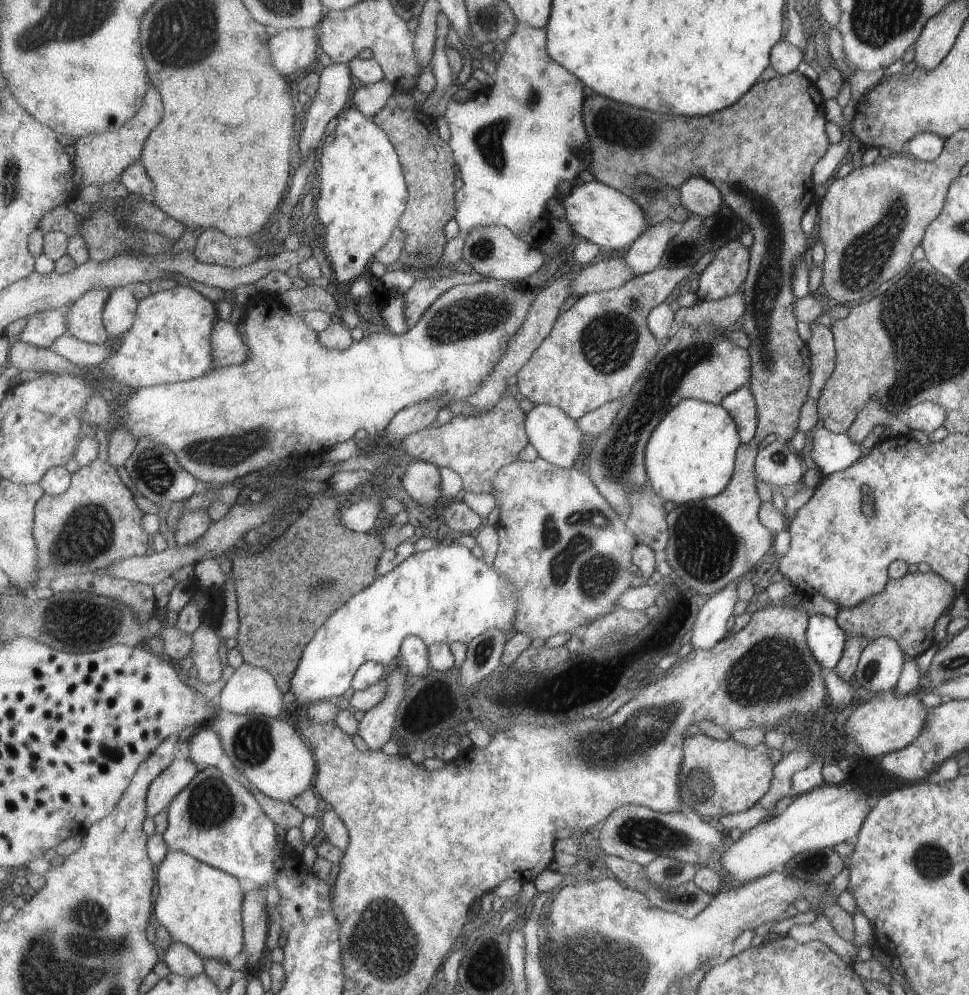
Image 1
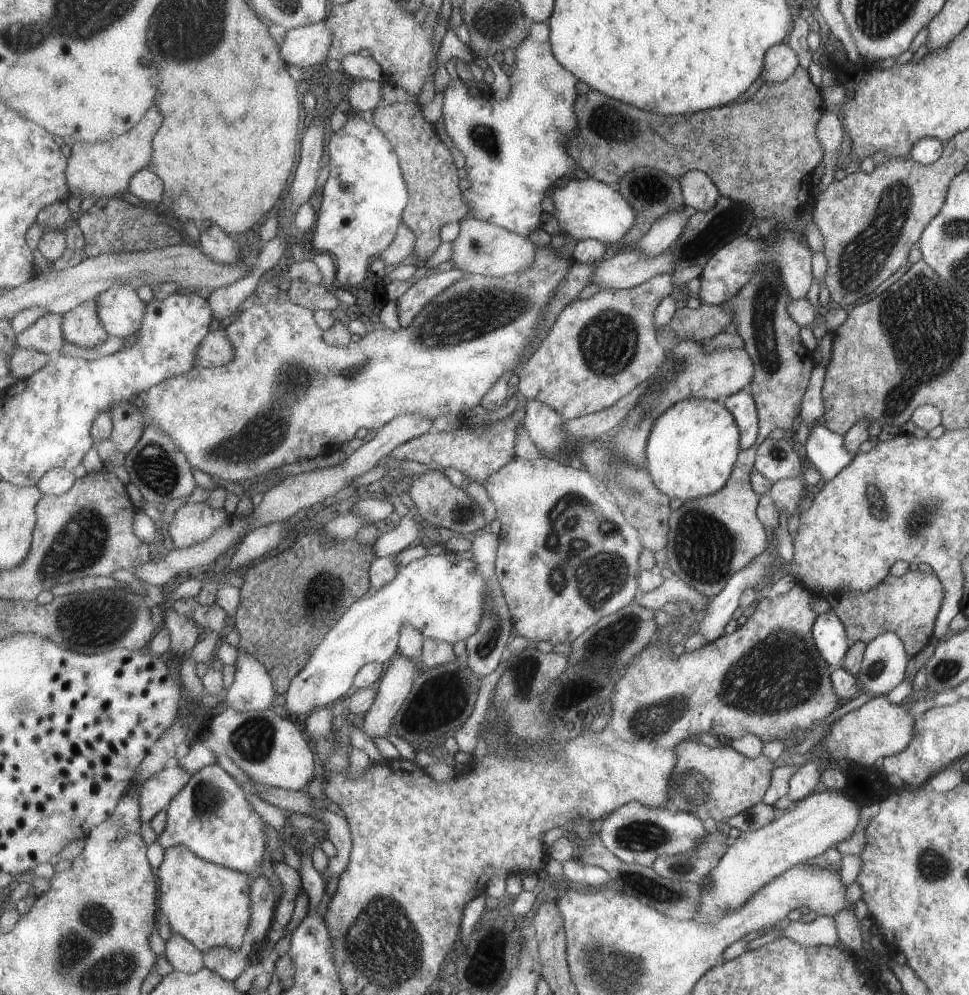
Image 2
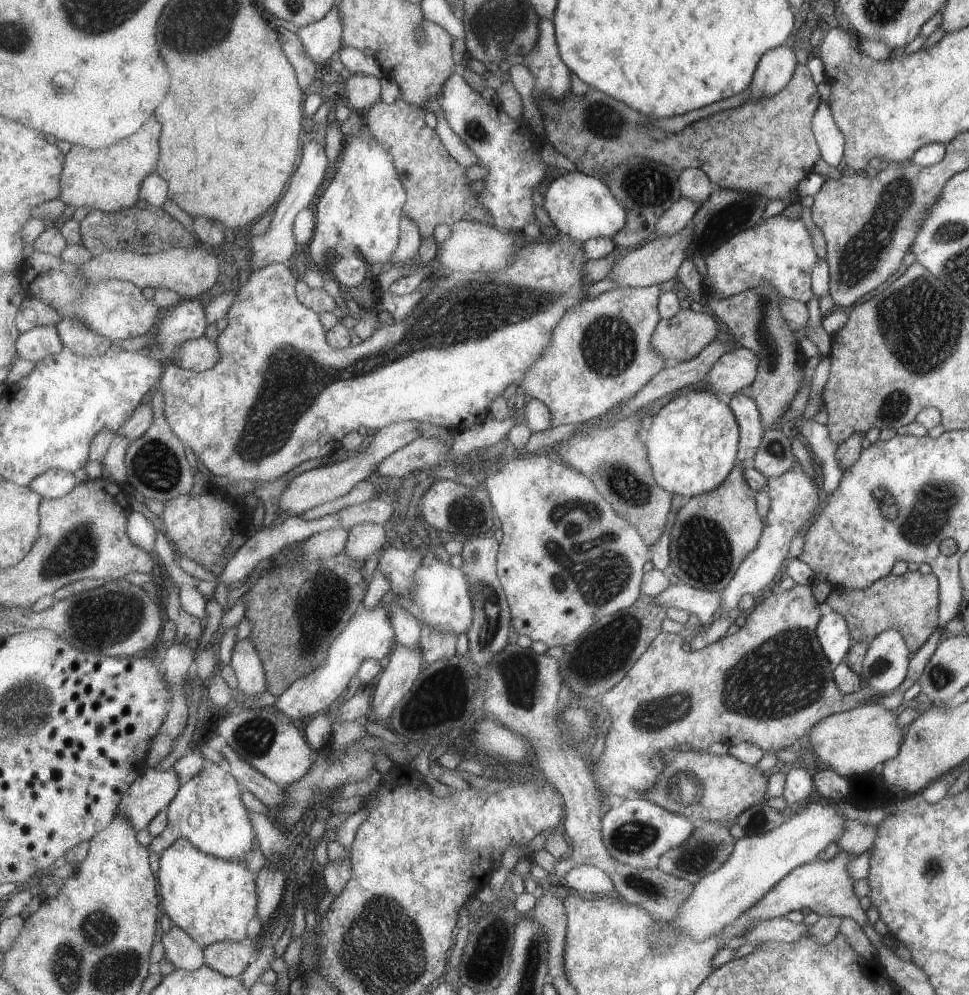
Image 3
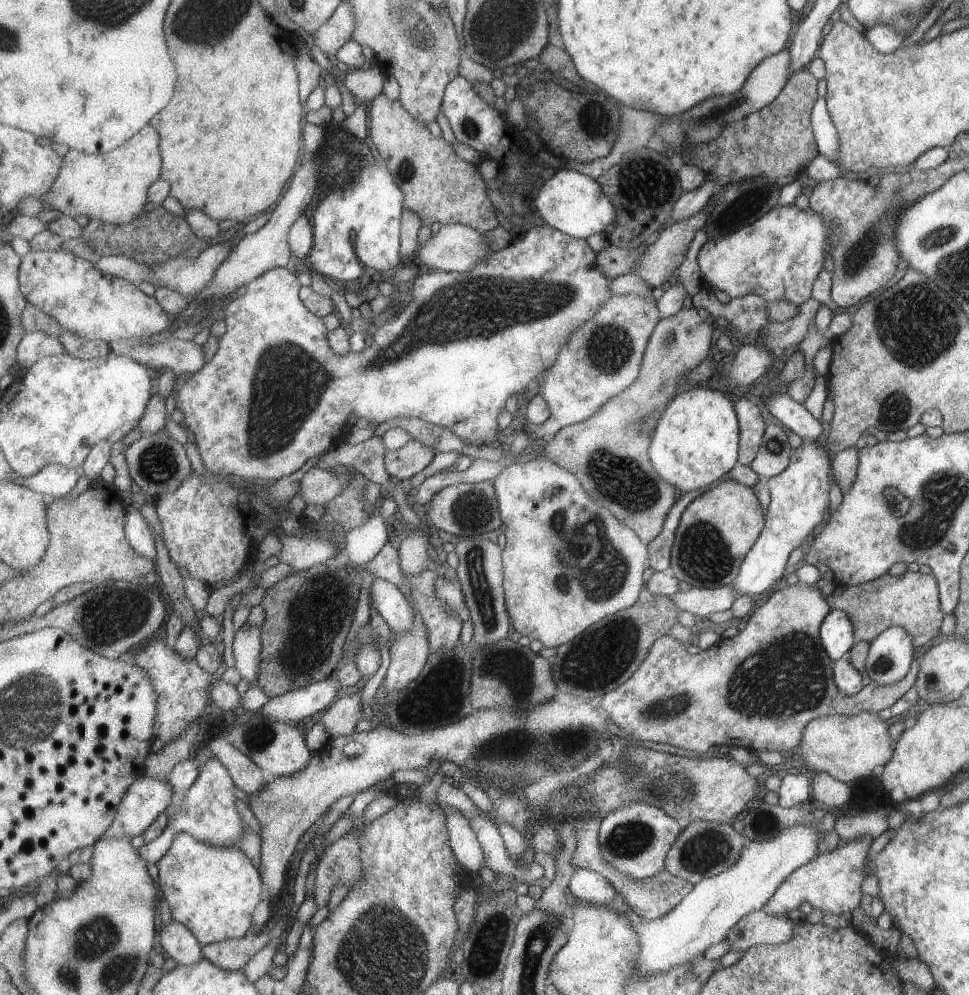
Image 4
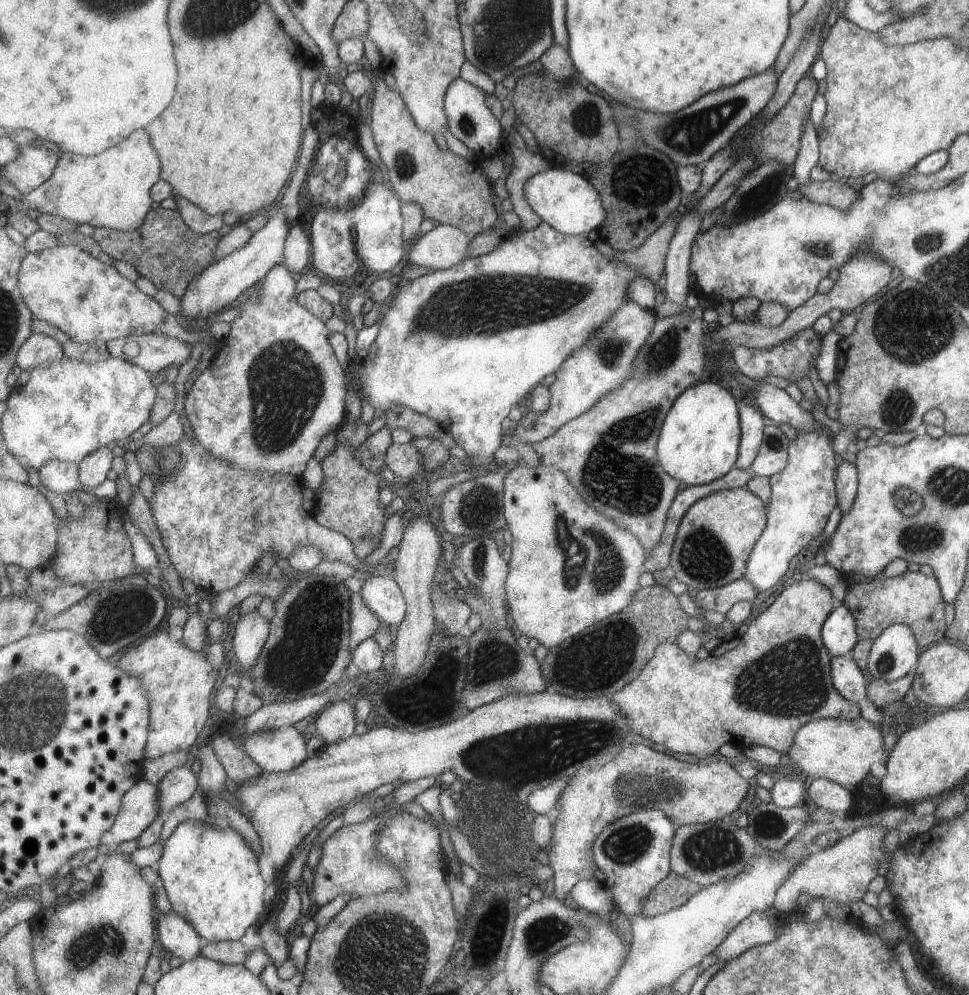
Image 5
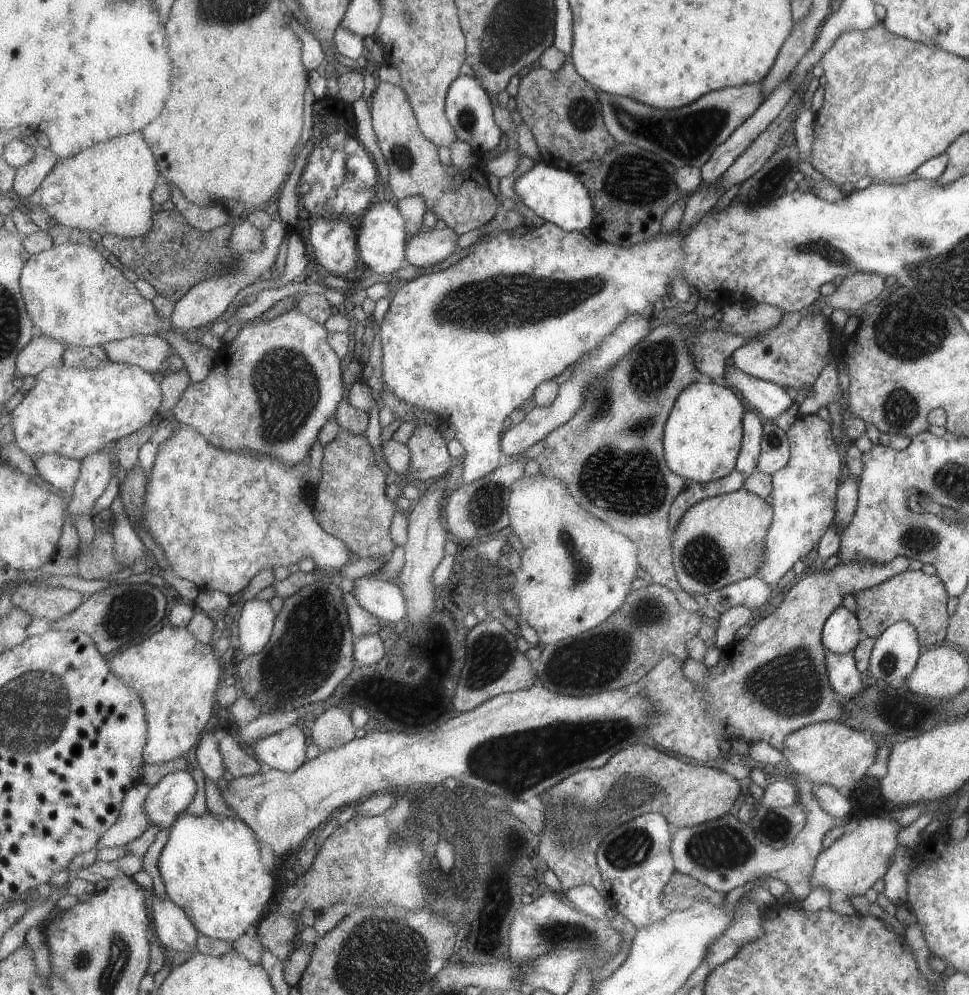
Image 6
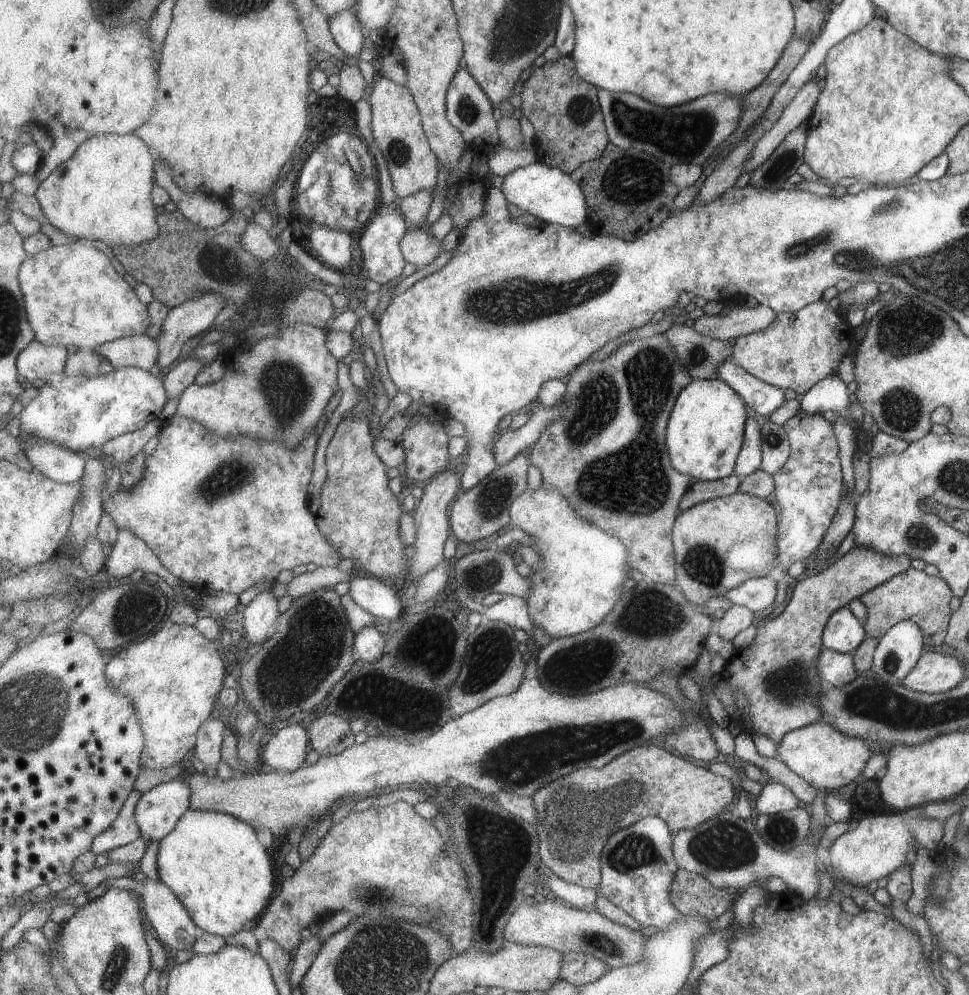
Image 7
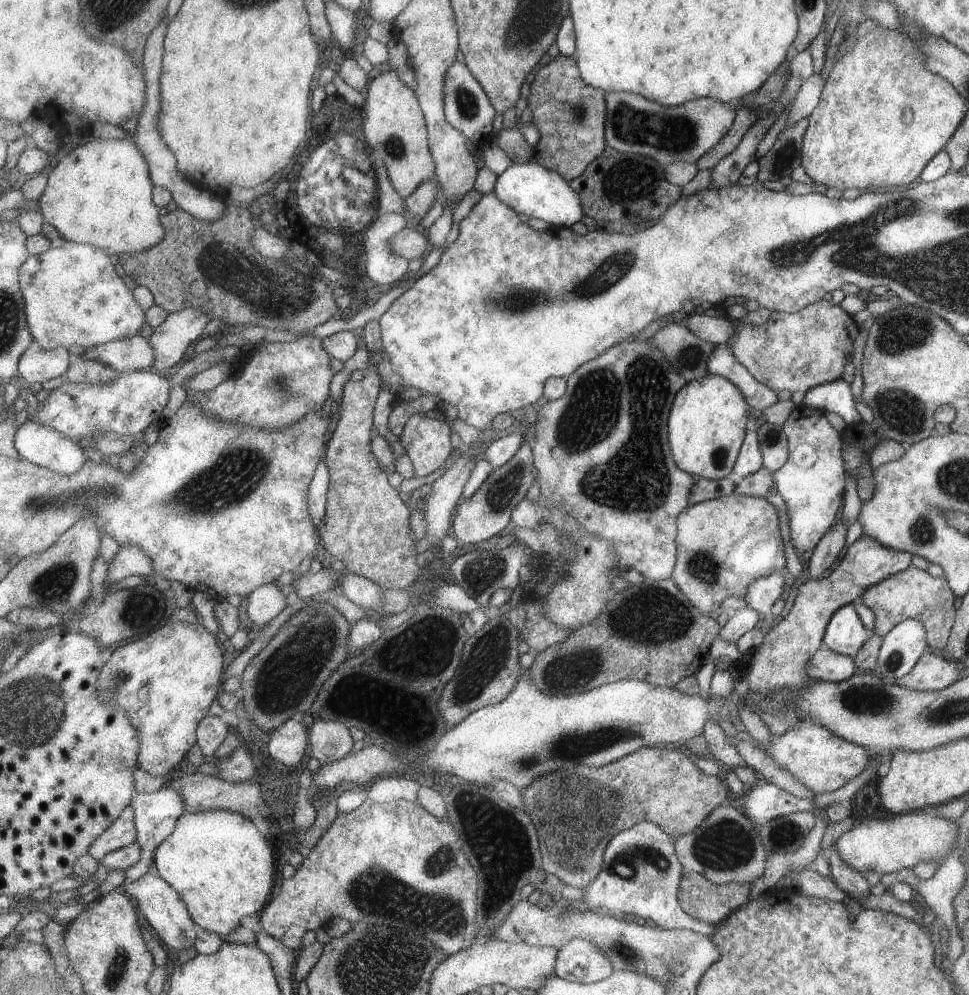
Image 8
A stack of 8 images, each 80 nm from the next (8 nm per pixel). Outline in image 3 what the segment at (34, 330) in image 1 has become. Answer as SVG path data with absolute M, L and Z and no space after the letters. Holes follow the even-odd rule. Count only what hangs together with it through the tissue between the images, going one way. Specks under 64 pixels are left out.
M51 325L33 327L18 338L19 356L38 363L44 358L60 353L66 346L58 328Z

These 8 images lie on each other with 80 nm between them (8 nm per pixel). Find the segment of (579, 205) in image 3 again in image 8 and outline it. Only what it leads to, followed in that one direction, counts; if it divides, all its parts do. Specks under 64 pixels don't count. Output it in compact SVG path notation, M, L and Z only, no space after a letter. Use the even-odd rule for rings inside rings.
M535 160L514 163L505 173L499 175L494 192L515 212L549 222L553 227L570 227L581 218L579 200L562 175L548 170Z

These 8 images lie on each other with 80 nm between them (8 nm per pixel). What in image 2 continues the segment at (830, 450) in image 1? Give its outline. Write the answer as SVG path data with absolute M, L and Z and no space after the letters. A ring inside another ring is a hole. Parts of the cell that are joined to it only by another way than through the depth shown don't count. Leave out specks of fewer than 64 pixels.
M812 425L805 444L800 447L807 464L814 468L823 482L829 482L856 454L843 448L843 436L830 432L824 425Z

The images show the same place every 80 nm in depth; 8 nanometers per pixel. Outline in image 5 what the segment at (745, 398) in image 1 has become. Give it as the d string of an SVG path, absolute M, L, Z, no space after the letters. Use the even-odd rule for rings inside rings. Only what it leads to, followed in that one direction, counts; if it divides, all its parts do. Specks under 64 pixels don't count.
M739 403L739 418L742 425L742 440L739 441L738 460L734 462L735 469L749 470L762 444L762 430L765 428L765 417L755 410L754 404Z

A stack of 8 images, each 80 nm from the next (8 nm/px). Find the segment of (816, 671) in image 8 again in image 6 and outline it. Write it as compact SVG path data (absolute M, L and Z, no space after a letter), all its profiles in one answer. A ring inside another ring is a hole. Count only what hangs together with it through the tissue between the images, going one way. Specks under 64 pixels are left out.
M827 652L825 659L829 685L843 699L854 697L868 681L858 671L857 660L851 652Z

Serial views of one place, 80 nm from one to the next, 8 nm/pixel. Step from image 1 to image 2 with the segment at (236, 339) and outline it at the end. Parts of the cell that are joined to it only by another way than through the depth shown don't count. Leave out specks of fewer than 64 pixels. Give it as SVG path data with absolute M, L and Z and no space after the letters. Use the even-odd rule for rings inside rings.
M218 326L207 334L199 350L197 350L197 364L199 367L213 368L225 366L235 358L235 344L229 340L227 327Z

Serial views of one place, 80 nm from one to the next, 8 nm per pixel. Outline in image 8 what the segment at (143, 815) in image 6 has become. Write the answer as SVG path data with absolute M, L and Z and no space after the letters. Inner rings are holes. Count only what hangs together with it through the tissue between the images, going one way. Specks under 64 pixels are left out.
M127 806L127 809L123 810L123 815L110 829L95 840L94 845L90 847L90 856L101 862L112 851L120 850L138 841L138 827L135 818L134 807Z

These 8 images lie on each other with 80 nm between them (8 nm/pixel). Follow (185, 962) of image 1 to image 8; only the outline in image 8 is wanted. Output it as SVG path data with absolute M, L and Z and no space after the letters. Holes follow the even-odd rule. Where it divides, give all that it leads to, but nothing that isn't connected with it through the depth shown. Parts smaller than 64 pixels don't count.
M145 874L139 881L125 885L125 892L135 901L143 917L155 929L158 936L168 948L189 950L196 947L195 942L201 929L189 913L187 904L181 899L179 892L159 874Z

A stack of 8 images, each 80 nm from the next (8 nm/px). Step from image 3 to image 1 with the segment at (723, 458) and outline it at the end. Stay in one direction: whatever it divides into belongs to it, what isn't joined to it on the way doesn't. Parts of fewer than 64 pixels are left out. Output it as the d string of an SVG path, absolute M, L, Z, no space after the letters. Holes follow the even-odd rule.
M696 399L679 402L655 426L646 443L645 468L651 492L676 505L722 493L733 477L733 458L741 445L733 422L720 405Z

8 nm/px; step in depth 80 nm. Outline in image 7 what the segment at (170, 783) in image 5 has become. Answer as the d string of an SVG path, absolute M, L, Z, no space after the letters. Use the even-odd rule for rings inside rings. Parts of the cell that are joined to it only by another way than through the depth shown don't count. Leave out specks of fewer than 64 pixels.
M186 774L160 784L142 794L135 816L142 836L149 844L153 840L161 842L175 830L181 817L190 809L192 788Z

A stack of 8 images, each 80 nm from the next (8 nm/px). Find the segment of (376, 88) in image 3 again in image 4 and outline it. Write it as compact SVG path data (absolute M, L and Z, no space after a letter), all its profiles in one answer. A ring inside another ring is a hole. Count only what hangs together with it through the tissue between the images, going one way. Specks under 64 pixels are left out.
M373 64L369 68L353 68L345 75L345 85L355 96L355 105L366 102L371 104L379 93L384 92L384 80L387 75L378 64Z

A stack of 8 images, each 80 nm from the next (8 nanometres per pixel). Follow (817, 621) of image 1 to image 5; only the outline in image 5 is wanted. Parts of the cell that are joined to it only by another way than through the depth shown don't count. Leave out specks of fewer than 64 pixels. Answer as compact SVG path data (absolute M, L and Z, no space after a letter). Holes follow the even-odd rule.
M835 605L821 627L822 643L831 658L848 655L857 644L857 623L845 605Z

